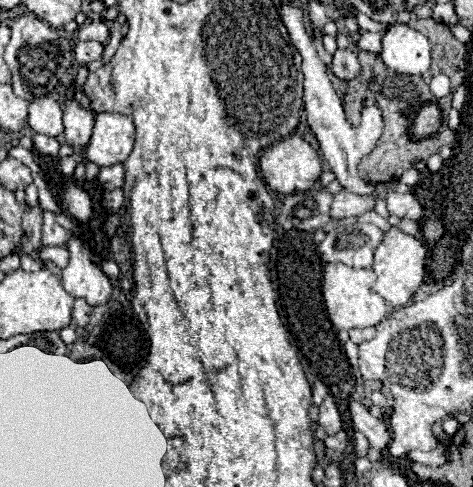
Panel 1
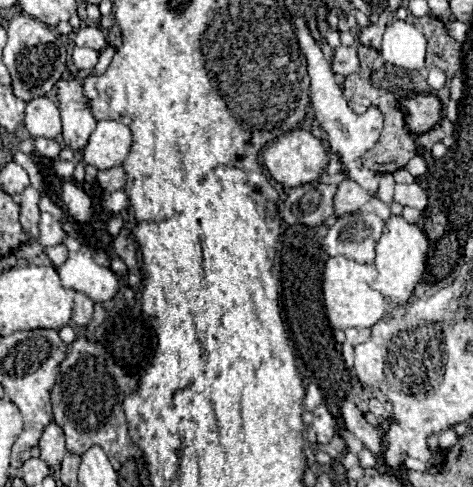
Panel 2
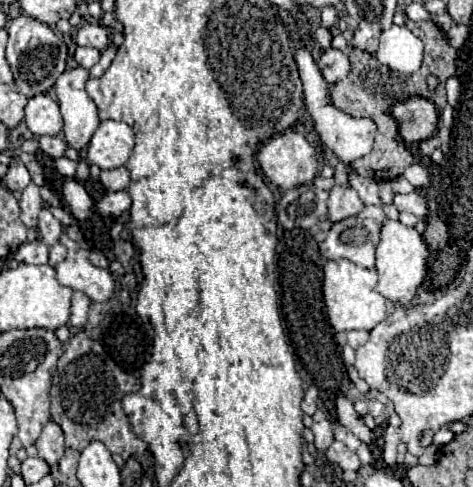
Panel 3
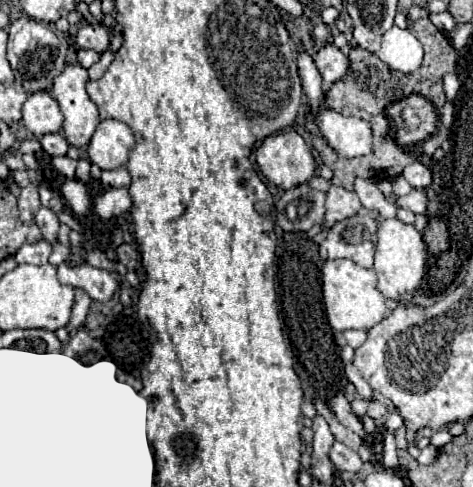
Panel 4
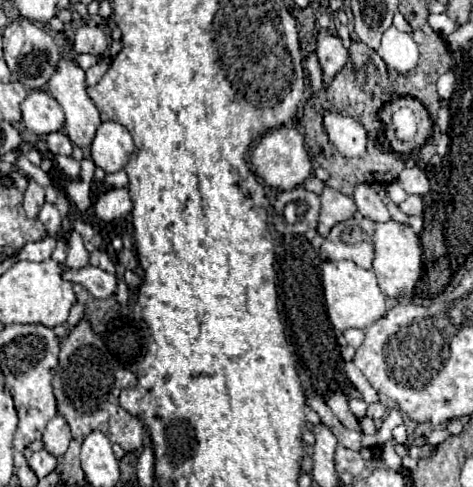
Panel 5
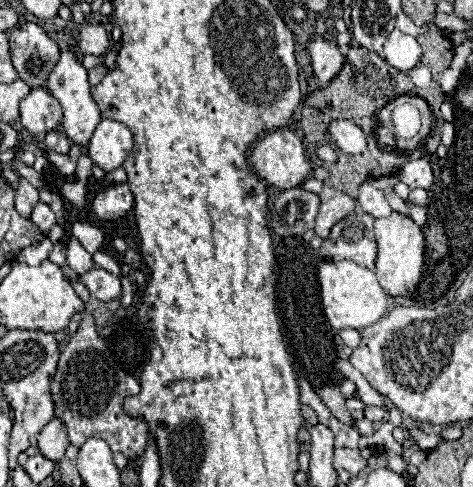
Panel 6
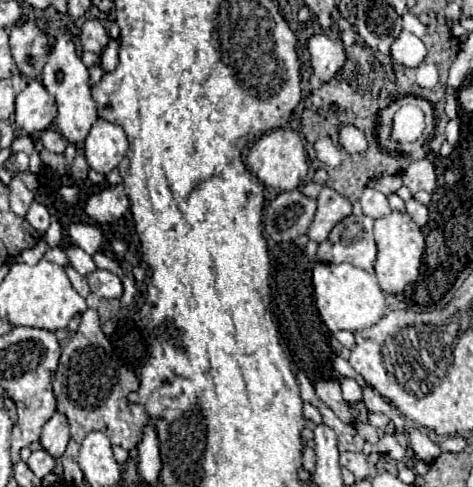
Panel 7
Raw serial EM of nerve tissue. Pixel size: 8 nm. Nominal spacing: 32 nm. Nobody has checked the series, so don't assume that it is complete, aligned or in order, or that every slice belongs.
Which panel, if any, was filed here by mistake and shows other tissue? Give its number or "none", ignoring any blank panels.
none

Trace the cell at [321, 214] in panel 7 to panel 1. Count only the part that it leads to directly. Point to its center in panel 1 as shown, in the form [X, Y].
[345, 205]

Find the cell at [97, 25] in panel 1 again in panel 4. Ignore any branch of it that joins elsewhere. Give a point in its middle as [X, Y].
[92, 37]

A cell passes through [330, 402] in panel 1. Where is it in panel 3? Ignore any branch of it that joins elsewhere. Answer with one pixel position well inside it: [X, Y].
[323, 435]

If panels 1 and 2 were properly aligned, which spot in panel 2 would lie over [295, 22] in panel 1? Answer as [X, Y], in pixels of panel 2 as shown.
[301, 23]

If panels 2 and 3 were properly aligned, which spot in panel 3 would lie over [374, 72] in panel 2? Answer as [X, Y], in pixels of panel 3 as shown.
[368, 77]

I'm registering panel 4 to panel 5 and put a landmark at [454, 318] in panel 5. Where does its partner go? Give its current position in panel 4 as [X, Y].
[456, 320]

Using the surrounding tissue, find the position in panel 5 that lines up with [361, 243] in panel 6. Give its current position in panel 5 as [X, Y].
[360, 245]

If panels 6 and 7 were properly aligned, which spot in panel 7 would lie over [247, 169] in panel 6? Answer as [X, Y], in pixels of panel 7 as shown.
[245, 171]

